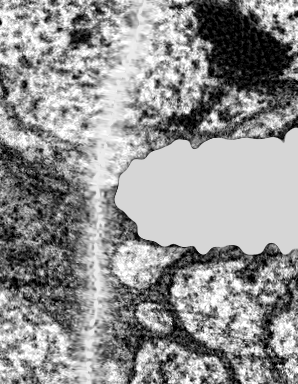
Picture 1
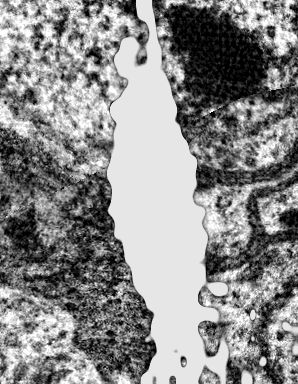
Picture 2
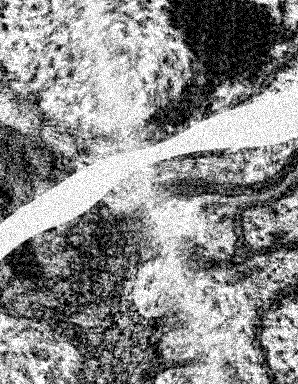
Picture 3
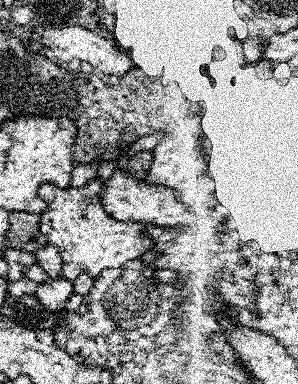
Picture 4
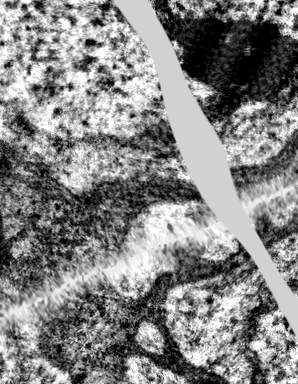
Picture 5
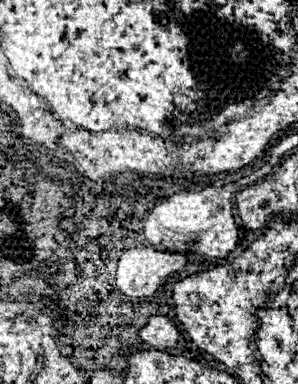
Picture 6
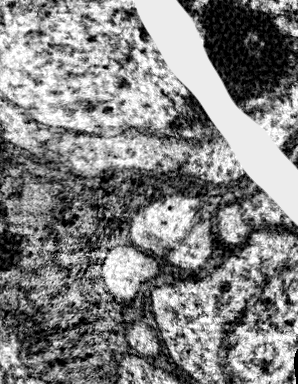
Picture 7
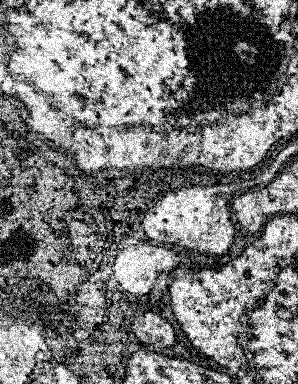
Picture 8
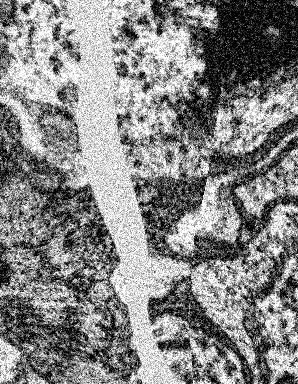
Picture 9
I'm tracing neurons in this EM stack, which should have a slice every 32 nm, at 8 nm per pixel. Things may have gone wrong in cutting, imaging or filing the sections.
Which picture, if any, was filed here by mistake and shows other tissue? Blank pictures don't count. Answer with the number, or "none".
4

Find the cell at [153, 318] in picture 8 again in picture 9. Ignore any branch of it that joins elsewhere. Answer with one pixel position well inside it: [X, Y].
[169, 328]

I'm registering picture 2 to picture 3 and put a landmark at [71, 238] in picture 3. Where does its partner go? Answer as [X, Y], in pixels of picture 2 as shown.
[73, 210]

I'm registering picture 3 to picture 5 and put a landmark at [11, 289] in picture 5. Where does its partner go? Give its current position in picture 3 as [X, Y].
[50, 304]

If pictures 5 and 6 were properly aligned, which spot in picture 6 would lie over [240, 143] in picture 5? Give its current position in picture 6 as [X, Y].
[220, 149]

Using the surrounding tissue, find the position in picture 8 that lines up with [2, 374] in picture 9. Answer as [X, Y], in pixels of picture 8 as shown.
[21, 365]

